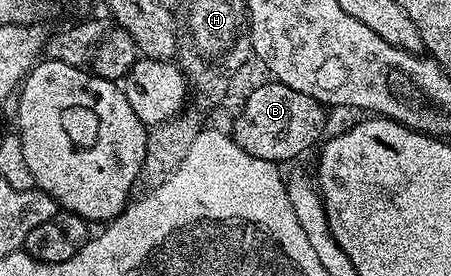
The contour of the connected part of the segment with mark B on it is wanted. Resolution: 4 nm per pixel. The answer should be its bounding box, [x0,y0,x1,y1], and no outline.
[232,80,328,164]

